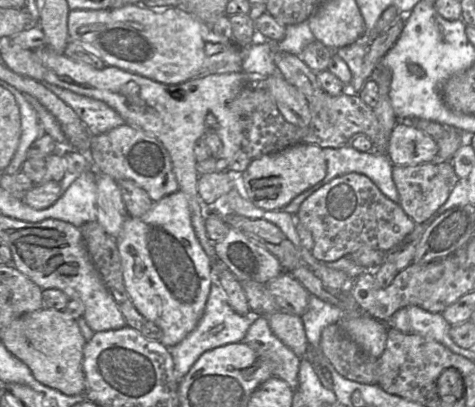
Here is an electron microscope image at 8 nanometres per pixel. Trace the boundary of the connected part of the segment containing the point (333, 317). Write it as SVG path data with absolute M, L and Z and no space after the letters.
M310 294L308 309L301 316L308 345L318 352L319 358L323 357L321 349L321 336L325 327L339 324L347 314L340 308L326 303Z

